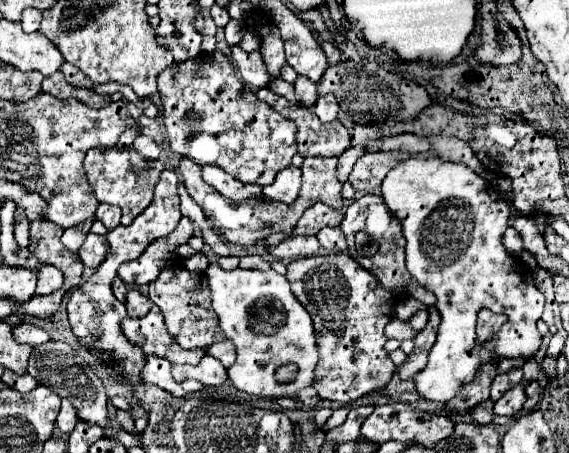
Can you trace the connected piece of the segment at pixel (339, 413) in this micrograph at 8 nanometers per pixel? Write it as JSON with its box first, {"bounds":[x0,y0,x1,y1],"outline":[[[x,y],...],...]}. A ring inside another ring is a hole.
{"bounds":[323,406,351,430],"outline":[[[341,406],[341,408],[335,408],[335,410],[333,410],[333,414],[331,414],[331,418],[327,420],[327,424],[323,426],[323,430],[329,430],[329,428],[339,426],[339,424],[345,420],[345,416],[349,414],[349,410],[351,410],[351,406]]]}

